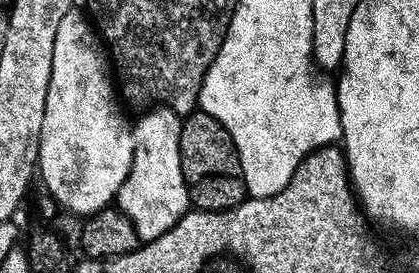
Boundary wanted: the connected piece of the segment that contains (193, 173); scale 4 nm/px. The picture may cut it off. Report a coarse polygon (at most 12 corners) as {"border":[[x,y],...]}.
{"border":[[186,114],[181,175],[191,204],[248,196],[235,144],[213,115]]}

